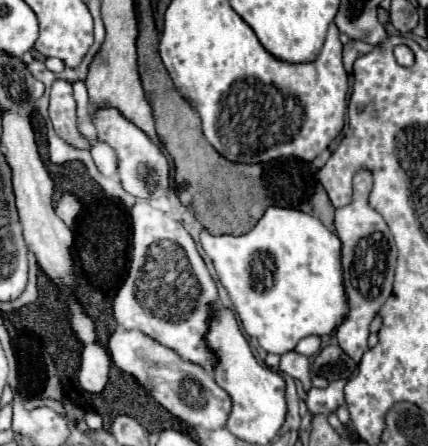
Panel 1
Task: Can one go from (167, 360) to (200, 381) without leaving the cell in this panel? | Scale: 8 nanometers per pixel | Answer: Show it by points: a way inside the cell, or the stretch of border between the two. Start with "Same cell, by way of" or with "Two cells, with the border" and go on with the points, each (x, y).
Same cell, by way of (186, 368)

